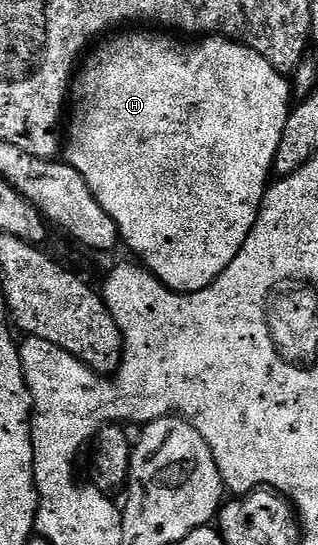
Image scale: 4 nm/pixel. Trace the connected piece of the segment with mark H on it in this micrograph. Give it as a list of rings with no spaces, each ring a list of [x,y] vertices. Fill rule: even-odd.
[[[161,32],[145,33],[149,34],[125,34],[122,38],[110,37],[105,40],[110,42],[102,41],[84,59],[75,78],[77,107],[73,110],[73,119],[70,122],[68,119],[67,122],[67,130],[69,126],[67,161],[79,172],[79,176],[83,176],[83,180],[87,180],[87,188],[91,188],[95,200],[103,204],[103,212],[107,212],[107,216],[115,220],[121,233],[121,242],[129,245],[130,252],[134,254],[130,255],[146,270],[150,270],[168,290],[174,290],[177,294],[194,294],[210,286],[229,267],[231,260],[239,256],[255,224],[257,213],[261,211],[261,201],[265,199],[265,191],[270,185],[273,174],[275,152],[279,148],[279,140],[283,140],[283,128],[289,119],[291,82],[286,75],[271,68],[271,64],[267,64],[267,60],[263,60],[259,52],[238,42],[232,42],[229,38],[205,36],[198,41],[201,42],[198,46],[189,47],[185,43],[188,41],[178,40]]]

